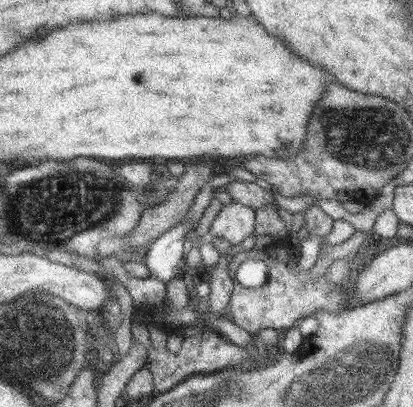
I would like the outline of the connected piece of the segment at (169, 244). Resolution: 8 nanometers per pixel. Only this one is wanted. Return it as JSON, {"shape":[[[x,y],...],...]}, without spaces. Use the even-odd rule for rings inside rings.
{"shape":[[[184,220],[175,227],[154,239],[145,251],[143,264],[149,271],[149,277],[167,283],[180,273],[180,259],[183,256],[183,243],[189,232],[197,227],[196,224],[186,226]]]}

